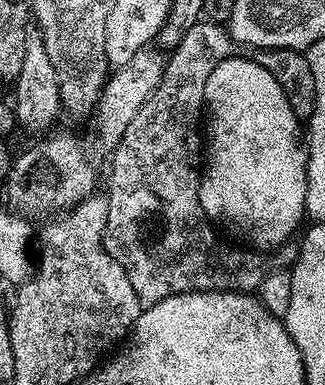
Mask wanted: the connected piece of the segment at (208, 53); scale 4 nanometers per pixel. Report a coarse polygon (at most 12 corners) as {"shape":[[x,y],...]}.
{"shape":[[194,23],[112,146],[101,246],[142,306],[243,293],[266,254],[197,198],[207,75]]}

